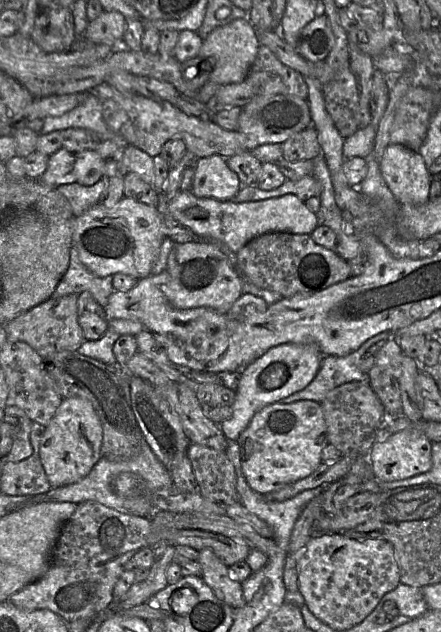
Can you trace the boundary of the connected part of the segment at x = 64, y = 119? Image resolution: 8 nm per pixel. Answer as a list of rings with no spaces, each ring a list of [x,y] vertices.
[[[85,93],[83,101],[73,109],[57,116],[43,118],[40,134],[62,131],[68,128],[83,128],[94,133],[100,140],[111,140],[123,149],[127,142],[111,131],[102,116],[102,103],[91,94]]]

